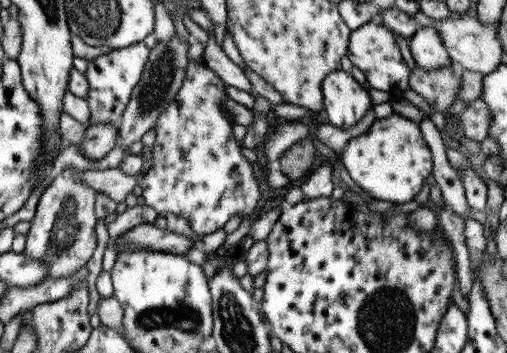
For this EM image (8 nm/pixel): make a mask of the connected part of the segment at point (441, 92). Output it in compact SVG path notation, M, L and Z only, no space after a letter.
M452 62L441 68L423 70L412 65L408 78L408 88L420 95L428 104L431 114L435 112L446 114L450 106L457 100L457 90L460 80L458 74L463 68Z

